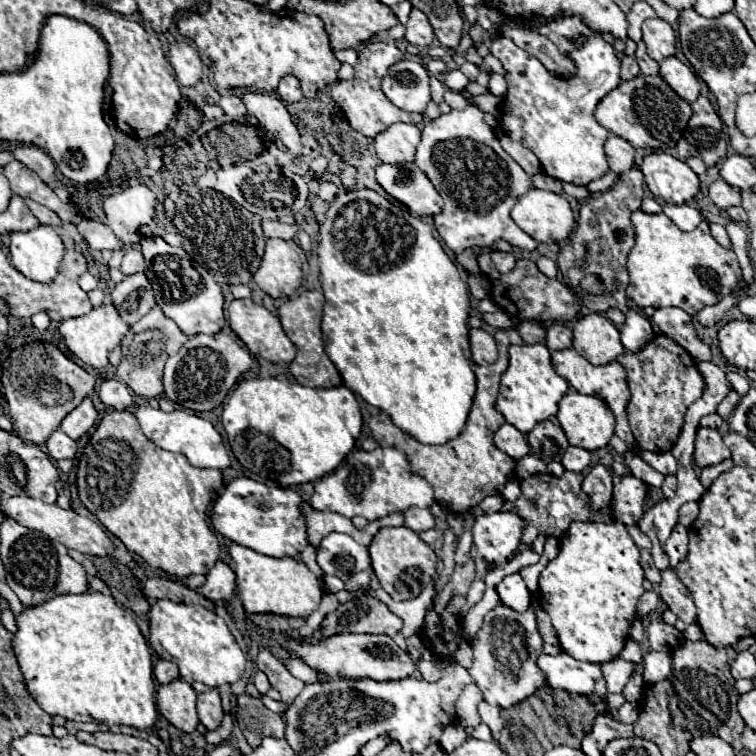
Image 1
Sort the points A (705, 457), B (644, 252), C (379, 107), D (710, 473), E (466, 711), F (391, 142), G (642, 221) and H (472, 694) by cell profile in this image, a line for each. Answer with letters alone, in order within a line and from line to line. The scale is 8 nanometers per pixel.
A
B G
C
D
E H
F

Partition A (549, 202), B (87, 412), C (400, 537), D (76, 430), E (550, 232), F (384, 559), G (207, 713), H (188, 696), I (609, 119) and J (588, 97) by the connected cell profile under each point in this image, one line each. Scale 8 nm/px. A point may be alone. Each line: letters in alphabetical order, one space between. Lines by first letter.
A E
B D
C F
G
H
I
J

